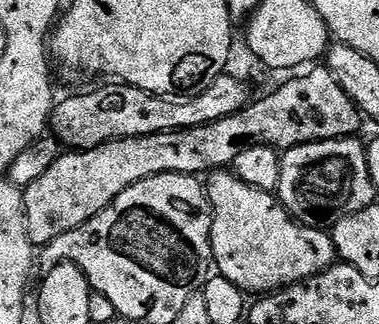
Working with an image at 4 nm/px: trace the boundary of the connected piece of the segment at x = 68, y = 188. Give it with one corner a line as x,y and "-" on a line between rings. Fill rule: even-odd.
312,67
305,73
308,73
305,77
296,77
293,81
278,86
273,93
266,94
261,101
253,100
242,111
218,119
209,125
173,133
142,135
134,139
118,139
110,143
102,143
93,149
65,152
56,160
54,167
50,167
50,171
42,175
42,179
34,179
34,183
30,183
22,191
26,227
33,246
43,247
54,239
58,239
58,235
66,235
66,231
74,231
74,227
82,227
82,223
86,223
94,215
102,212
107,205
114,203
114,199
118,199
118,195
122,195
126,187
134,187
134,183
142,183
142,179
150,179
154,175
163,173
208,175
213,171
224,171
231,166
232,160
243,149
250,147
270,147
283,151
315,141
356,137
359,134
362,114
360,108
350,99
350,95
342,89
338,79
326,67

